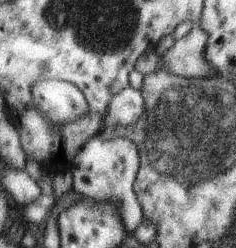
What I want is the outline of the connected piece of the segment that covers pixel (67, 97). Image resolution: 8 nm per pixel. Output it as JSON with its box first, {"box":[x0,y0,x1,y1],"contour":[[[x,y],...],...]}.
{"box":[32,79,88,125],"contour":[[[45,79],[32,89],[32,98],[44,117],[62,125],[88,110],[85,96],[79,88],[66,81]]]}

